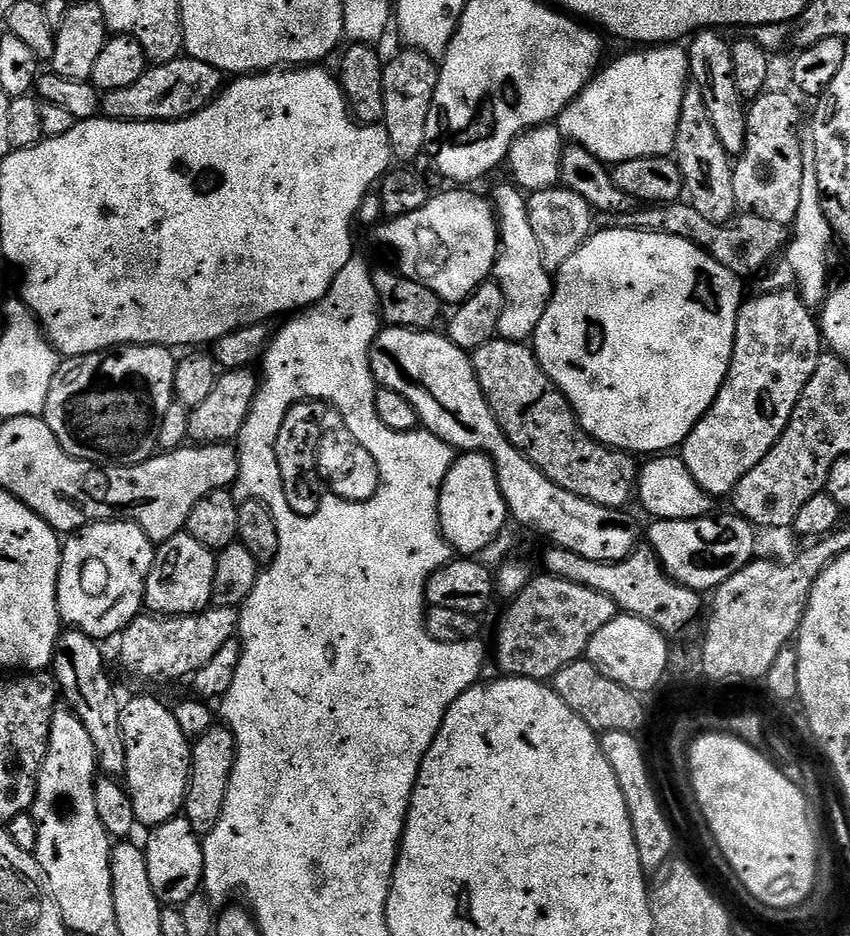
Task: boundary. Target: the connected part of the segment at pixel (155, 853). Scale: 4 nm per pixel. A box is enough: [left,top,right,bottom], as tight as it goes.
[143,818,204,906]

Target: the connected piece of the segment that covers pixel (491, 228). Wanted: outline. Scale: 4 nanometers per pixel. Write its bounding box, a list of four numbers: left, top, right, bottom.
[380,190,500,306]

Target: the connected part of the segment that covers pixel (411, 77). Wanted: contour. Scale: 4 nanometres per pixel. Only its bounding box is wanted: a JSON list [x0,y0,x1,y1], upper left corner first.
[382,50,440,162]

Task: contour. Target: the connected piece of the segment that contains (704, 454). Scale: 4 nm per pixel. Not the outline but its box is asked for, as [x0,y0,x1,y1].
[682,290,822,498]

